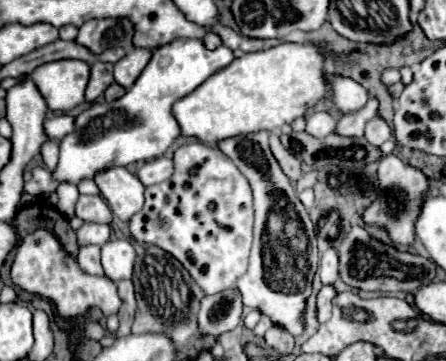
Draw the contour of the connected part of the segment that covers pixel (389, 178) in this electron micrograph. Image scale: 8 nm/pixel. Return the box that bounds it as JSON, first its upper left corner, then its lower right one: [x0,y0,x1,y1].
[364,154,430,248]

